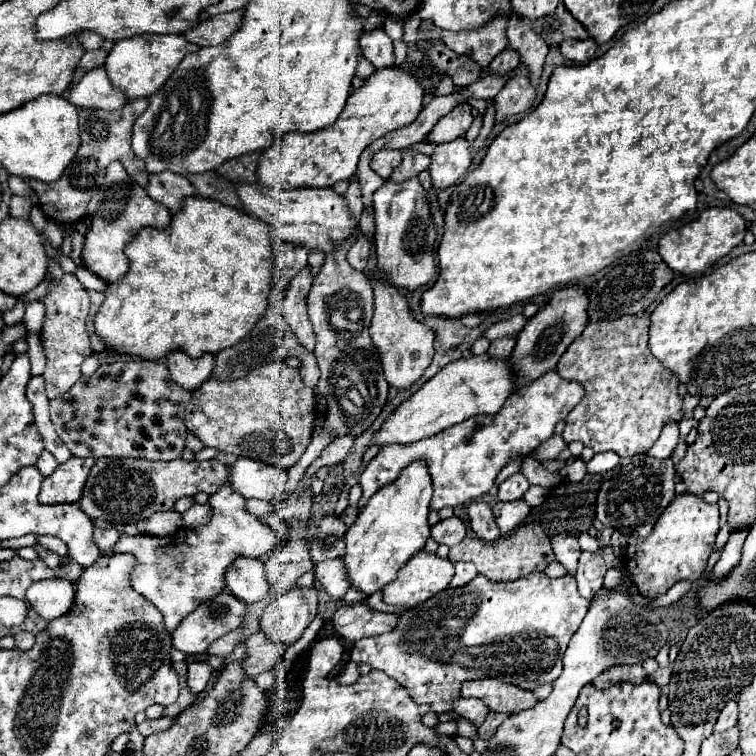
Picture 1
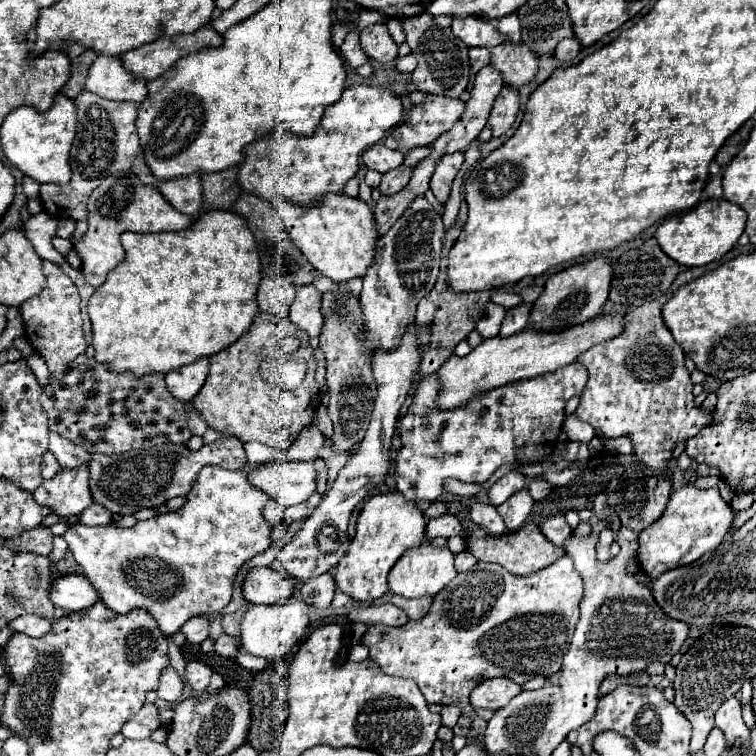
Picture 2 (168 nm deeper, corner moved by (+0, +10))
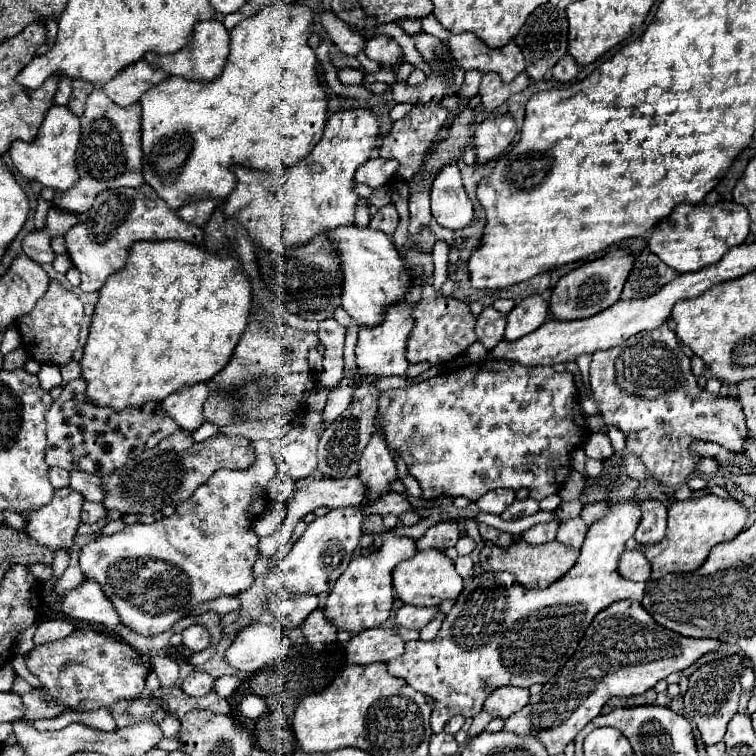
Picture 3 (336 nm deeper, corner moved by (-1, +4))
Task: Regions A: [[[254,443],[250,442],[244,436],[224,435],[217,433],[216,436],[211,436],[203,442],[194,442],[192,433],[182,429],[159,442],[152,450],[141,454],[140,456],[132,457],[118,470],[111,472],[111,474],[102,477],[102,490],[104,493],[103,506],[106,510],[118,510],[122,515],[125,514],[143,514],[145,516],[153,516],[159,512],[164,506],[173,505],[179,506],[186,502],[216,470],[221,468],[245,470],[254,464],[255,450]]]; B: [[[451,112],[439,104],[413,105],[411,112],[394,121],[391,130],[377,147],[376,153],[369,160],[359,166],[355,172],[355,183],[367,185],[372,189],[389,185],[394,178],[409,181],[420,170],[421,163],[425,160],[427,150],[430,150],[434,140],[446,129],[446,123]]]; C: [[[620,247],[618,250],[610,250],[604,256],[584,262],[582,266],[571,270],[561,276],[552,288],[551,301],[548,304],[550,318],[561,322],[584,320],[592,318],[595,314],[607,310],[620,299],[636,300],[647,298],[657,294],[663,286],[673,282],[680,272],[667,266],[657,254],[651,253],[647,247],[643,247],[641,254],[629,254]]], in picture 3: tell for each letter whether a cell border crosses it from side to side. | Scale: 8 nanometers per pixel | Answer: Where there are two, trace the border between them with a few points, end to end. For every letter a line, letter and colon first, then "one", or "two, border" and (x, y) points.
A: one
B: two, border (376, 153), (385, 158), (394, 158), (398, 162), (395, 177)
C: two, border (635, 254), (630, 271), (622, 285), (620, 298)

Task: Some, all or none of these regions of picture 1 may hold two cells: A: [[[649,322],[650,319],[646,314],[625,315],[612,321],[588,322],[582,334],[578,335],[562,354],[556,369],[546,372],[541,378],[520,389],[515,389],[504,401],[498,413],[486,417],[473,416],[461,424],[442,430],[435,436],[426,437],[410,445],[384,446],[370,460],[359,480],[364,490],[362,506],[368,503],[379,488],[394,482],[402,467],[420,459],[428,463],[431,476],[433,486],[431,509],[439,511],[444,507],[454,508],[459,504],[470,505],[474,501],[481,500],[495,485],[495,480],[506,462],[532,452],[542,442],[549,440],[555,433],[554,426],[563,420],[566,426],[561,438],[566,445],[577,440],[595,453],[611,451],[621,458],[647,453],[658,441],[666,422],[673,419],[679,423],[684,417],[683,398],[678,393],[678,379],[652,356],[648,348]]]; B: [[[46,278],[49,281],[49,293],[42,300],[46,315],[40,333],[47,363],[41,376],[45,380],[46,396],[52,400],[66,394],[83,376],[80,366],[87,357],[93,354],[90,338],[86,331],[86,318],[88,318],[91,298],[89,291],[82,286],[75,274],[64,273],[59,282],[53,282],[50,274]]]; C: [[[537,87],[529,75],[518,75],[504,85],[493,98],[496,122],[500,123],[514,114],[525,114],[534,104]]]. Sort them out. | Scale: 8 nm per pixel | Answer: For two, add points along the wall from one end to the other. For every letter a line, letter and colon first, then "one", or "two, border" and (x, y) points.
A: two, border (555, 370), (562, 378), (577, 381), (584, 390), (579, 402), (567, 414), (565, 420)
B: one
C: one

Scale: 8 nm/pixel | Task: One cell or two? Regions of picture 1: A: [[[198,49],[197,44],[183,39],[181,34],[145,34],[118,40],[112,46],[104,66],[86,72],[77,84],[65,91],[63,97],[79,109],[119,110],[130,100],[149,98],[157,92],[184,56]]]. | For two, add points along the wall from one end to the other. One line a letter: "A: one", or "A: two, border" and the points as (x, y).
A: two, border (103, 66), (109, 82), (119, 89), (128, 101)

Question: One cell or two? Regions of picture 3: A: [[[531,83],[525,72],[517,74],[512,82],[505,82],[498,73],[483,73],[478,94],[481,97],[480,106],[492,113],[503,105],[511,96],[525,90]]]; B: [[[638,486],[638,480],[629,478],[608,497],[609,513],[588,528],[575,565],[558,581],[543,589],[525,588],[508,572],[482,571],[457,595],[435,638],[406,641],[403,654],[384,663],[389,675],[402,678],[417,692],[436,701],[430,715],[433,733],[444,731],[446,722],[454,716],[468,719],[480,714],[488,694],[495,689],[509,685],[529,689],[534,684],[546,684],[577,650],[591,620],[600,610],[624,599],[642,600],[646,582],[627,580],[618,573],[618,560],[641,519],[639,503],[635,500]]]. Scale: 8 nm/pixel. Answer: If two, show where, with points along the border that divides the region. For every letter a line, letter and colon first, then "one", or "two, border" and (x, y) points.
A: one
B: one

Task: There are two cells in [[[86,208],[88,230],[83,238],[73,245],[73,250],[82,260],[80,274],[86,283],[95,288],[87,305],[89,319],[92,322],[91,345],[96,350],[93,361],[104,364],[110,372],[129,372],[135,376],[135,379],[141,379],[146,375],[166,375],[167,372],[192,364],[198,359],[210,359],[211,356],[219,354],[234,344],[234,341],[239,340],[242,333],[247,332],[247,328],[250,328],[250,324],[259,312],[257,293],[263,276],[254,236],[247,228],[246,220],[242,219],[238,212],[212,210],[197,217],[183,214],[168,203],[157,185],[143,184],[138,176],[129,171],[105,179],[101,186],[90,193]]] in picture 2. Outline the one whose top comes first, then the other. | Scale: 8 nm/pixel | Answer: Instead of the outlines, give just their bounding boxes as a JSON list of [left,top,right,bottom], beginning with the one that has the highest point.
[[73,171,195,289],[87,211,263,379]]

